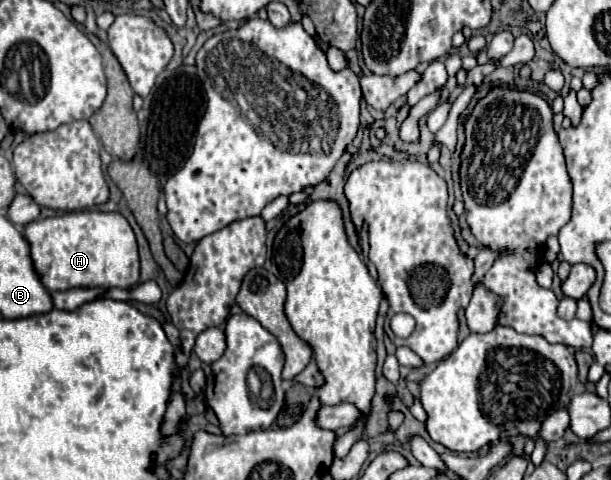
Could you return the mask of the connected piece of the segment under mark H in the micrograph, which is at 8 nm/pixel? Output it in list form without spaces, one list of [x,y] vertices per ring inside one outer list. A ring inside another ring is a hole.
[[[83,210],[34,220],[24,226],[24,238],[30,244],[34,270],[48,290],[76,286],[116,286],[128,290],[138,282],[140,264],[136,238],[120,212]]]

